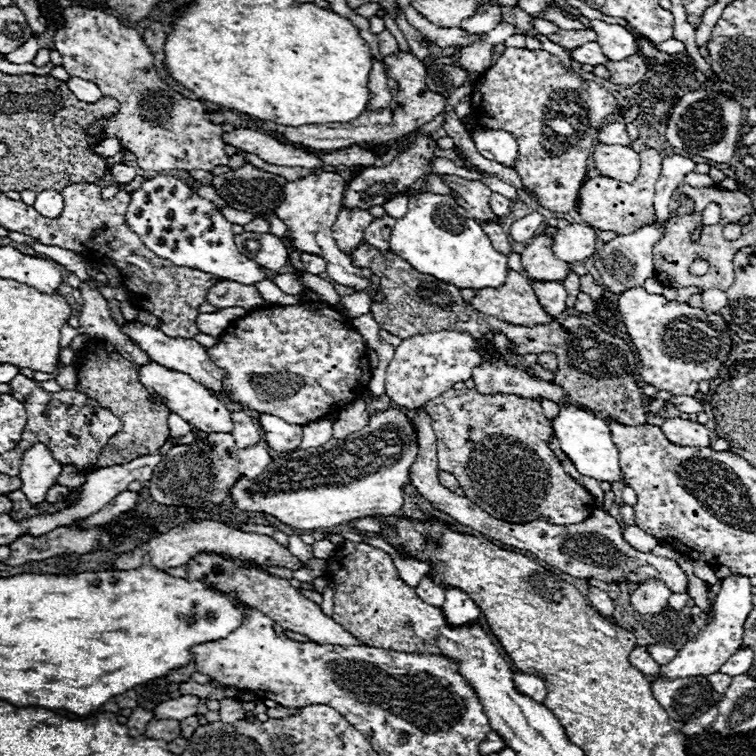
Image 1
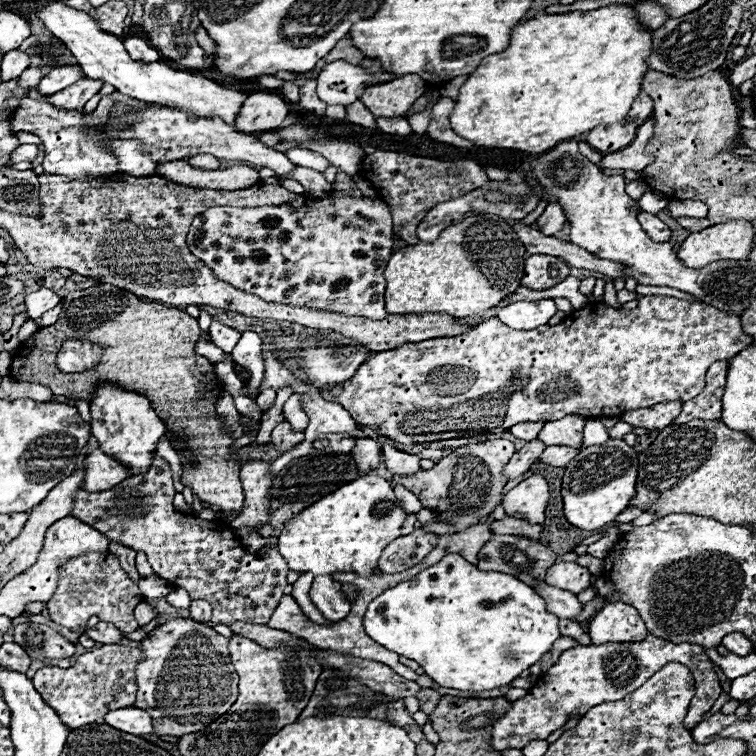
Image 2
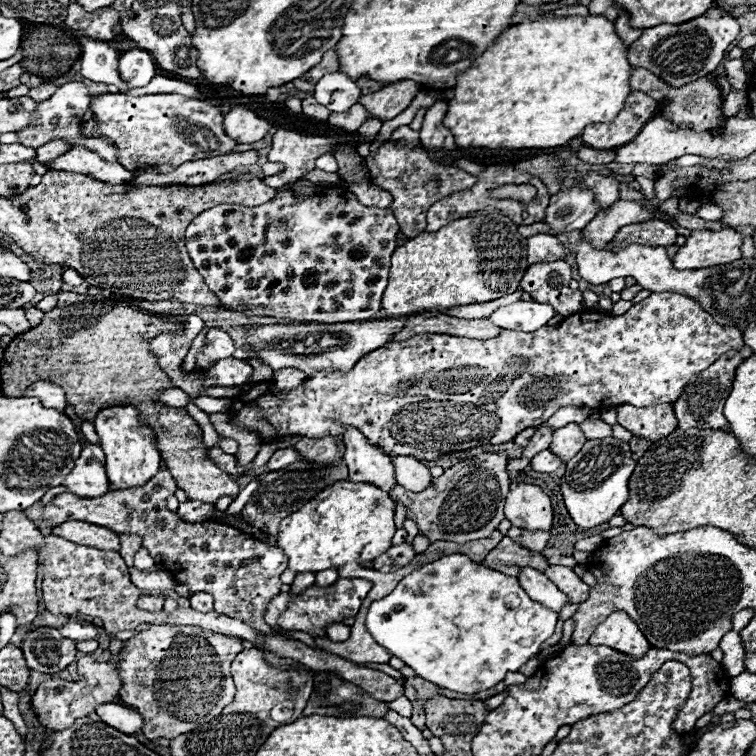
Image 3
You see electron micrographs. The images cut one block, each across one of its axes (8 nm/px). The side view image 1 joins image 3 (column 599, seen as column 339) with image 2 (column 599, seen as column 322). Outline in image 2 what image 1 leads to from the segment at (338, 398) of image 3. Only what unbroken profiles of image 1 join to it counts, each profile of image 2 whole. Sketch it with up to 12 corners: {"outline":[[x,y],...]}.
{"outline":[[672,296],[490,318],[318,388],[400,444],[686,402],[752,344]]}

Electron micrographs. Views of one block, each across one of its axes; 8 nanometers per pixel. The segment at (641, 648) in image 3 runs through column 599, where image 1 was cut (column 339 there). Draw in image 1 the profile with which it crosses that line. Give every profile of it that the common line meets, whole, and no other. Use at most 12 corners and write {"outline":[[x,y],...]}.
{"outline":[[214,554],[188,580],[236,590],[286,630],[316,644],[360,644],[286,578]]}

